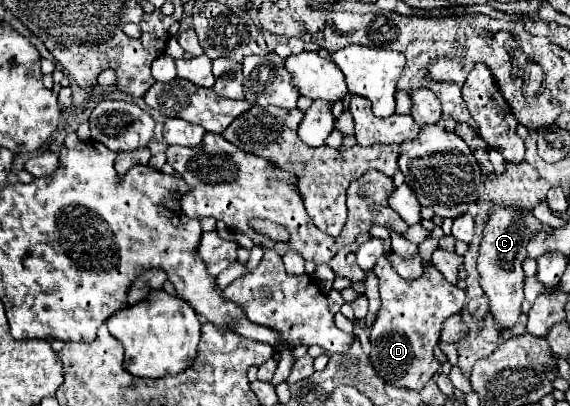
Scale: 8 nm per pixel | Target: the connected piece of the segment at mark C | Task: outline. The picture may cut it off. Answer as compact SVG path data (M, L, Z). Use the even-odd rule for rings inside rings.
M496 206L490 214L490 222L484 228L484 238L480 244L478 256L478 272L480 272L480 286L490 300L490 312L498 322L500 330L508 330L520 320L520 304L524 300L522 294L522 260L526 258L526 244L530 236L542 230L542 222L538 222L528 210L520 208L500 208Z

